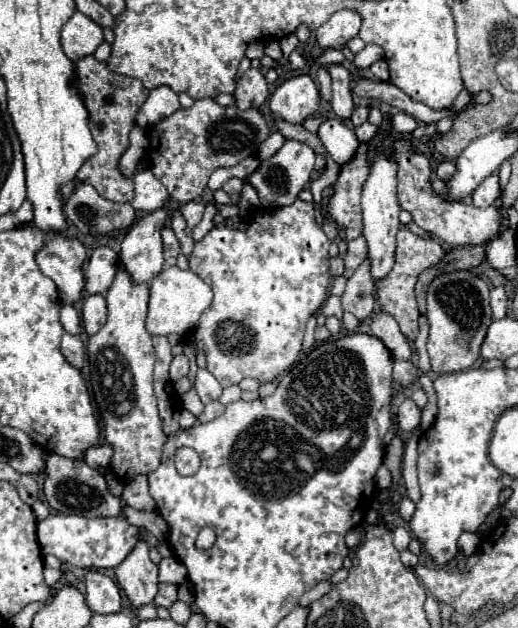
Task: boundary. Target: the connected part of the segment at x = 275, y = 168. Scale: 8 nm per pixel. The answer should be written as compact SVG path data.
M284 141L282 149L270 157L268 161L264 161L248 179L246 183L254 185L260 197L260 203L264 207L282 207L282 205L290 205L298 193L304 189L304 185L310 181L310 173L314 171L314 157L316 153L312 151L312 147L300 143L300 141Z

